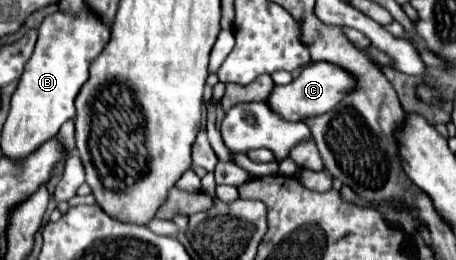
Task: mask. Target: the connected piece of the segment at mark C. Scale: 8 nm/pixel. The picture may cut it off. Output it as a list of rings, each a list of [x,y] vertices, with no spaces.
[[[310,62],[290,84],[276,86],[266,98],[266,104],[286,122],[304,122],[312,116],[320,116],[332,110],[342,100],[342,96],[350,92],[350,84],[354,84],[354,78],[348,72],[342,72],[342,68],[326,62]]]

